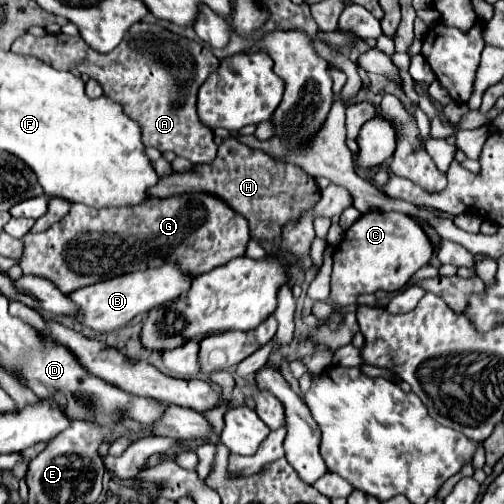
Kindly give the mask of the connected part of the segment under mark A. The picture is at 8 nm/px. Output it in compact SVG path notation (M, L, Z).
M138 21L130 25L124 39L110 53L96 53L82 37L70 37L64 33L34 37L30 33L16 39L12 51L18 55L32 55L54 69L78 71L96 79L104 95L114 99L128 111L132 119L142 125L144 145L156 147L162 153L174 151L178 157L190 159L196 165L212 163L216 157L214 133L204 127L196 115L196 93L220 61L216 55L186 37L180 37L158 23Z

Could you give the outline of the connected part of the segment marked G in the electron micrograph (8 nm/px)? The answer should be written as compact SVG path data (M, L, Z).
M180 195L180 199L152 199L152 203L144 203L144 207L120 207L120 211L116 209L100 209L100 211L94 211L90 207L84 207L84 205L72 205L68 215L64 219L60 219L58 223L54 223L52 227L48 227L44 233L28 233L24 237L24 255L20 257L20 267L24 273L30 273L30 275L40 275L48 281L52 281L64 295L80 289L80 287L86 287L86 285L92 285L92 283L98 283L98 281L104 281L104 279L112 279L112 277L120 277L120 275L126 275L126 273L132 273L132 271L146 271L150 267L162 267L164 263L172 261L178 265L180 271L184 271L186 275L200 275L200 273L206 273L206 271L212 271L214 267L220 267L224 263L228 263L230 259L234 257L242 257L246 255L246 245L250 241L250 233L248 233L248 223L244 217L236 215L228 205L220 203L220 199L212 199L212 195Z

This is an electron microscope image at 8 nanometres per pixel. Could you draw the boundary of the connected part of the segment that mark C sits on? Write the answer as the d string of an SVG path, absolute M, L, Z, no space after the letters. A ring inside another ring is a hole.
M372 211L360 215L360 219L344 233L342 241L332 253L332 293L330 301L344 307L356 301L362 293L374 293L378 289L398 291L406 281L424 265L428 265L434 249L418 219L398 211Z

